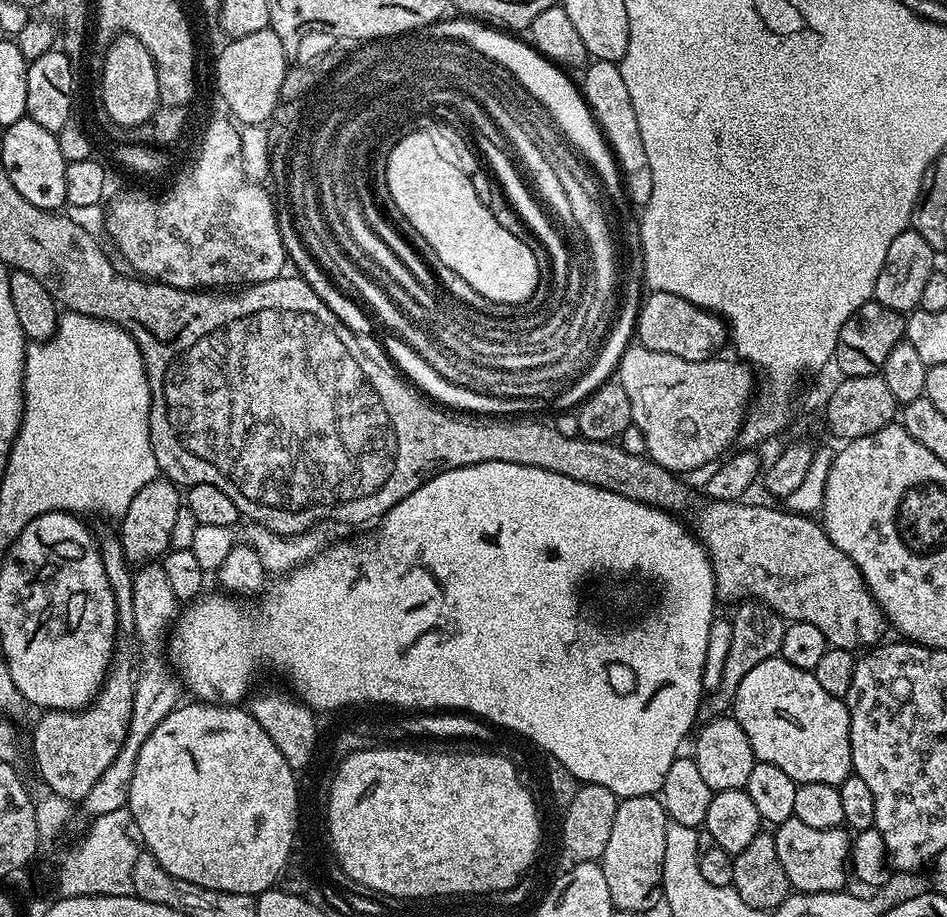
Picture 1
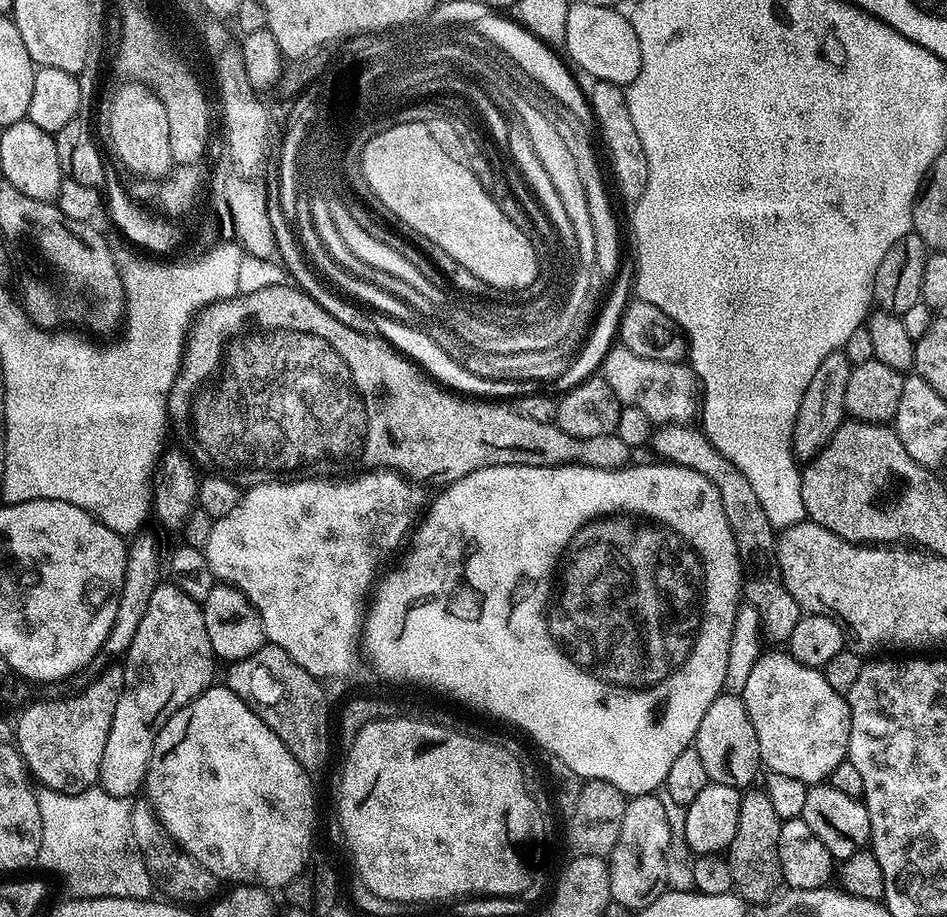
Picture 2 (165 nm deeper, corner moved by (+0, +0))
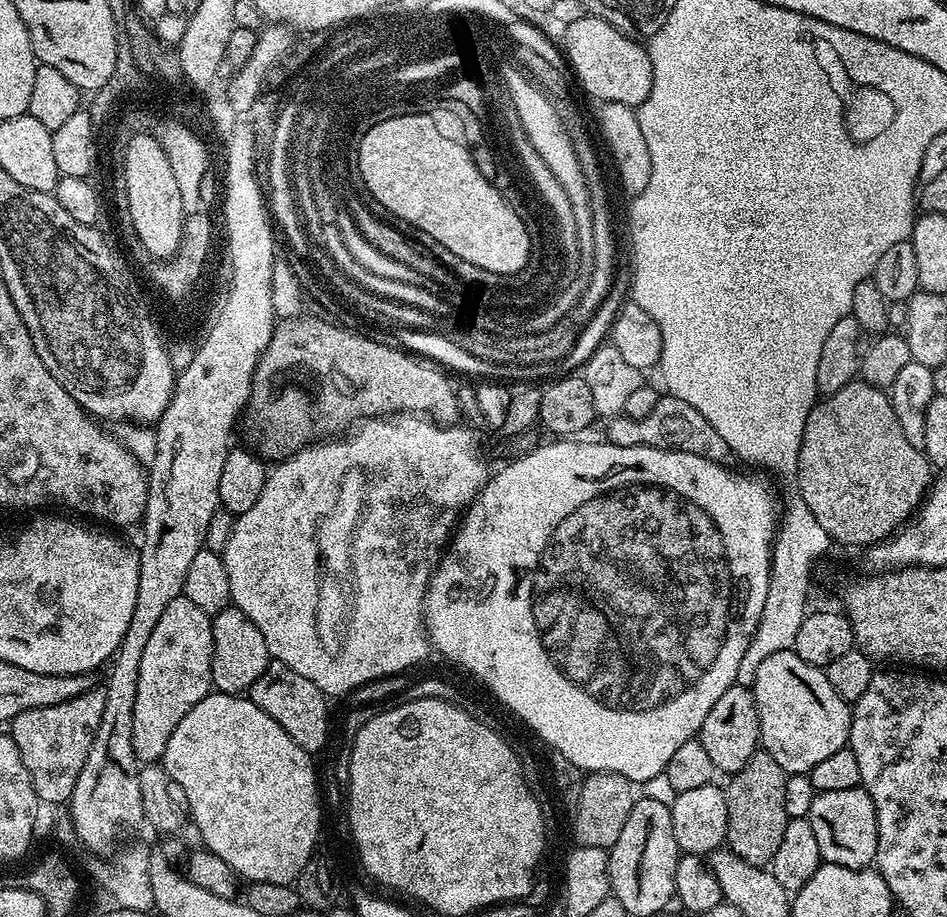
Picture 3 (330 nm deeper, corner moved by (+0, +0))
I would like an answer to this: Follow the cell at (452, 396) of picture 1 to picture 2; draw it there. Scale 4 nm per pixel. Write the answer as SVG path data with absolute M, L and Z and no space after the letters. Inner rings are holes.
M384 318L379 321L378 332L387 340L397 352L403 352L413 364L420 365L437 384L457 394L468 398L487 398L492 402L515 402L521 396L530 396L537 391L538 385L534 382L490 382L490 378L482 378L479 372L466 370L438 342L428 336L427 331L411 328L403 324L400 318Z

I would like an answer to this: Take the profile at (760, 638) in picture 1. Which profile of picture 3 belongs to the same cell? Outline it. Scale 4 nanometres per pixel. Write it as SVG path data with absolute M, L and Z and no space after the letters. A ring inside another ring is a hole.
M667 394L649 410L645 416L628 416L621 414L613 416L607 421L603 439L614 446L650 446L654 450L674 450L675 452L689 452L708 458L710 462L727 465L733 459L730 446L718 435L718 430L710 426L690 402L682 402L682 398L674 398Z

